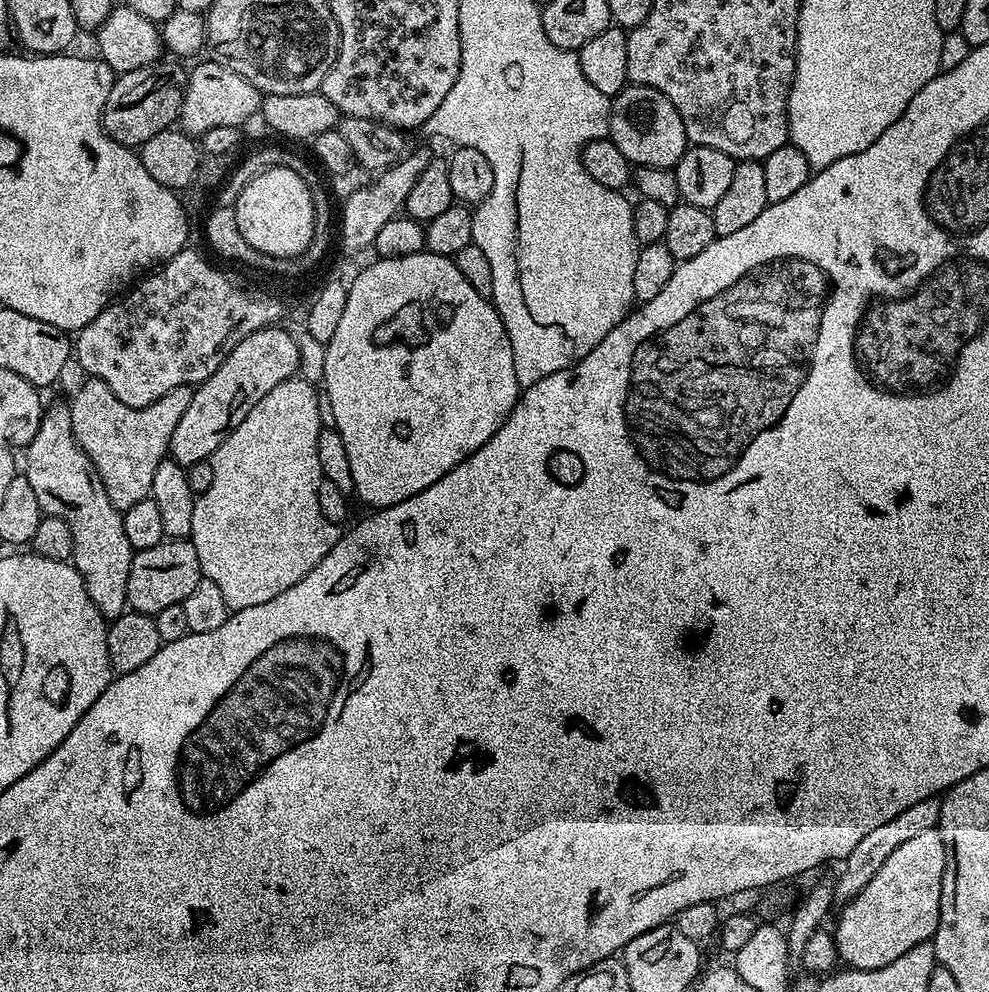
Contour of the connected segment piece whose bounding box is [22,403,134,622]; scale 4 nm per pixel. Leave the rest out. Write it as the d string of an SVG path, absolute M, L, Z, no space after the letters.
M49 403L43 409L38 432L22 452L22 474L34 489L41 513L62 518L70 526L70 534L74 534L71 563L82 574L82 582L86 582L90 602L98 606L105 621L123 616L128 608L126 582L130 578L134 549L126 538L121 509L110 502L94 462L90 462L86 450L74 438L67 403Z

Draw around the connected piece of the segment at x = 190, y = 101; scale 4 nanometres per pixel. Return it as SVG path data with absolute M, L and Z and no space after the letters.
M208 58L205 64L188 72L188 85L184 88L178 124L193 138L203 138L206 130L215 130L217 126L240 128L252 115L255 117L259 113L261 99L260 89L242 78L242 74L234 74L234 70L225 64L215 64Z

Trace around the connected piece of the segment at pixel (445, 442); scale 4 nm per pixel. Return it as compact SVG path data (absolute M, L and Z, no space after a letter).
M430 251L419 252L418 254L406 254L402 258L376 258L369 268L364 268L357 274L348 284L348 297L346 298L346 310L342 313L342 319L338 321L338 326L334 330L334 338L330 338L330 342L323 345L324 352L324 388L322 384L322 392L326 397L326 408L332 411L331 423L334 425L336 432L342 434L342 443L346 446L346 454L350 457L350 474L354 474L354 486L356 487L355 495L360 496L360 500L364 504L369 504L369 509L389 508L398 502L406 502L406 498L414 498L414 494L418 494L422 490L426 490L430 486L434 486L434 482L438 482L438 478L442 478L450 470L454 470L454 466L458 466L466 458L470 458L470 454L474 454L481 448L492 435L501 428L506 422L506 418L514 410L516 401L520 398L522 391L516 371L514 370L514 350L510 346L510 338L506 334L506 326L502 322L502 318L496 312L496 305L491 299L482 294L478 294L478 290L474 290L474 286L470 286L470 282L466 282L466 277L458 270L455 259L451 256L439 256Z

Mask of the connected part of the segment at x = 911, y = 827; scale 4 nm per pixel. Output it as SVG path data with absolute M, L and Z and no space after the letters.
M931 796L922 798L922 802L914 802L914 806L890 818L890 822L882 822L882 826L870 830L870 834L866 834L866 838L861 838L858 846L854 846L854 850L850 850L848 857L839 865L840 876L835 877L836 904L840 906L849 904L858 894L862 894L870 878L874 878L874 874L882 870L882 862L886 862L886 858L890 858L890 854L894 854L898 846L903 846L909 838L915 838L917 834L922 834L925 830L937 827L939 822L940 800Z

